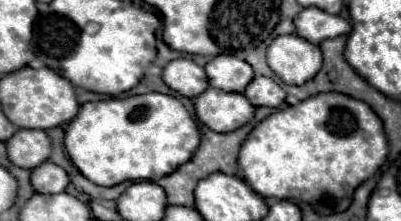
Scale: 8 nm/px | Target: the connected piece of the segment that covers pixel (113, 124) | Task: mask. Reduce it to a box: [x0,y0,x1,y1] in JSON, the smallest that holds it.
[64,93,198,187]

